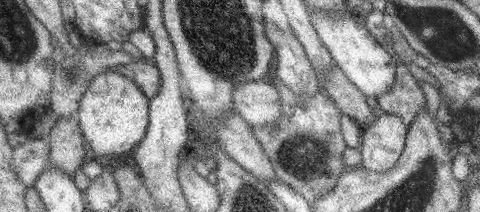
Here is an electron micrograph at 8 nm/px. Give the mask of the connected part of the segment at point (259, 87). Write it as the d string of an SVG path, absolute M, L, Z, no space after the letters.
M265 79L250 80L234 86L231 98L234 110L251 126L274 125L280 115L280 96Z

